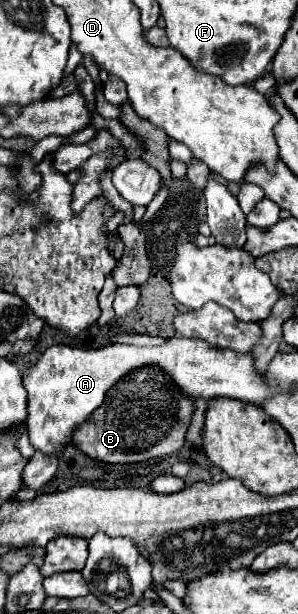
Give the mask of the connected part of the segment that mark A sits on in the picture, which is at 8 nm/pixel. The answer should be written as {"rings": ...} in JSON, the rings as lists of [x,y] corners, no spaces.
{"rings":[[[171,337],[159,347],[133,347],[133,345],[107,345],[103,349],[79,349],[79,347],[69,347],[69,345],[55,345],[49,347],[41,359],[31,365],[23,373],[23,385],[29,393],[29,403],[27,403],[27,431],[29,431],[29,441],[37,451],[43,451],[47,455],[61,455],[65,447],[71,441],[73,429],[89,419],[89,415],[103,403],[103,397],[107,391],[117,383],[117,379],[125,377],[133,369],[141,367],[161,367],[173,383],[177,383],[177,389],[183,395],[189,395],[193,399],[215,399],[215,397],[229,397],[229,399],[239,399],[239,401],[255,401],[259,405],[263,399],[269,397],[269,389],[265,385],[265,375],[259,375],[253,367],[253,359],[249,353],[239,353],[239,351],[229,351],[221,347],[213,347],[205,343],[203,339],[185,339],[185,337]]]}

